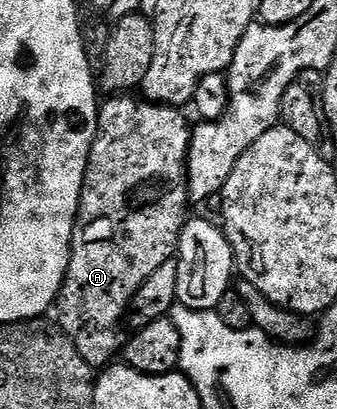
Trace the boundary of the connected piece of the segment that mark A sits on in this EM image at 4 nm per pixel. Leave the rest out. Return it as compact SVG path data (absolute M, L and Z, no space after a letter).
M111 95L99 106L99 126L89 151L79 214L71 240L71 262L57 302L57 324L69 339L73 339L73 347L81 351L81 359L96 371L120 356L125 344L122 325L125 325L131 300L137 295L141 283L145 283L161 263L176 256L179 236L189 217L187 156L192 122L187 122L182 108L157 105L154 101L136 97Z

